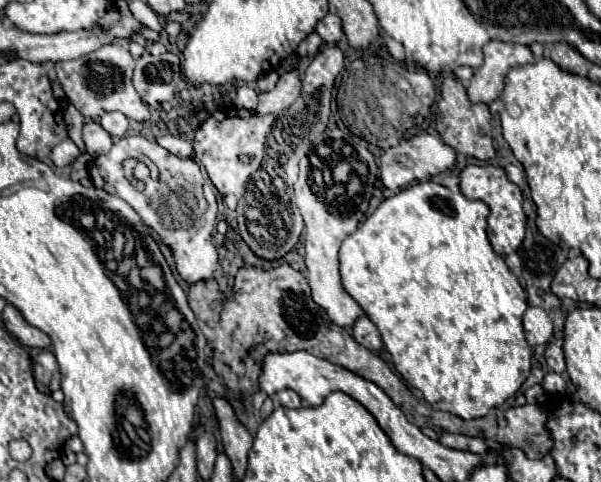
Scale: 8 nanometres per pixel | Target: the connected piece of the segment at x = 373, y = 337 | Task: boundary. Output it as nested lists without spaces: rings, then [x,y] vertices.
[[[360,317],[356,323],[354,323],[354,327],[352,327],[352,337],[360,343],[360,345],[364,345],[366,349],[370,349],[370,351],[380,351],[382,349],[382,339],[380,339],[380,333],[378,333],[378,329],[376,329],[376,325],[368,319],[368,317]]]

